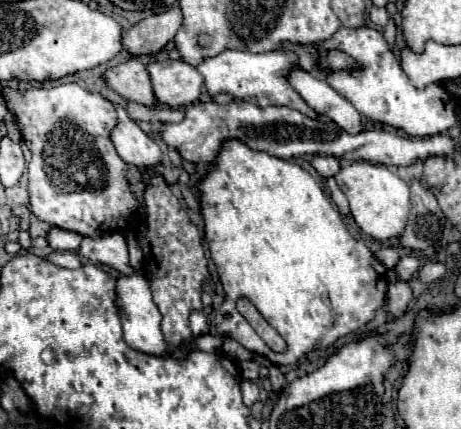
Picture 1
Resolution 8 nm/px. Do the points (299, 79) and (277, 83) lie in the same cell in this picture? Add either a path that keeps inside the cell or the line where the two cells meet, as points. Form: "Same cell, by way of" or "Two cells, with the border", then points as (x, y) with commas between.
Two cells, with the border (299, 66), (289, 70), (289, 73), (286, 75), (287, 80), (291, 88), (318, 115)

